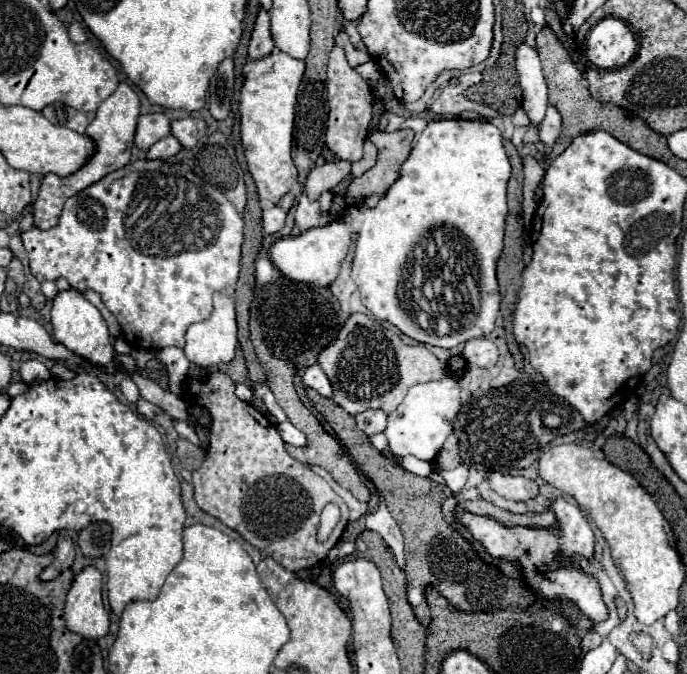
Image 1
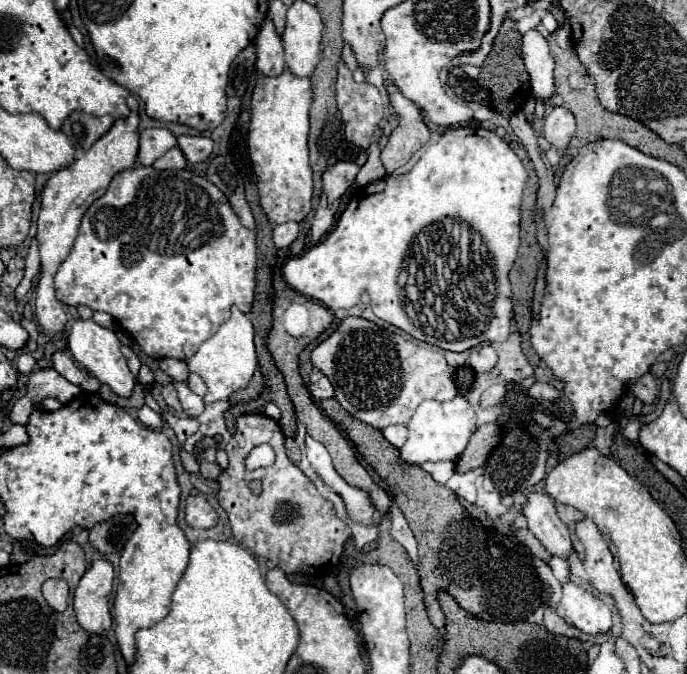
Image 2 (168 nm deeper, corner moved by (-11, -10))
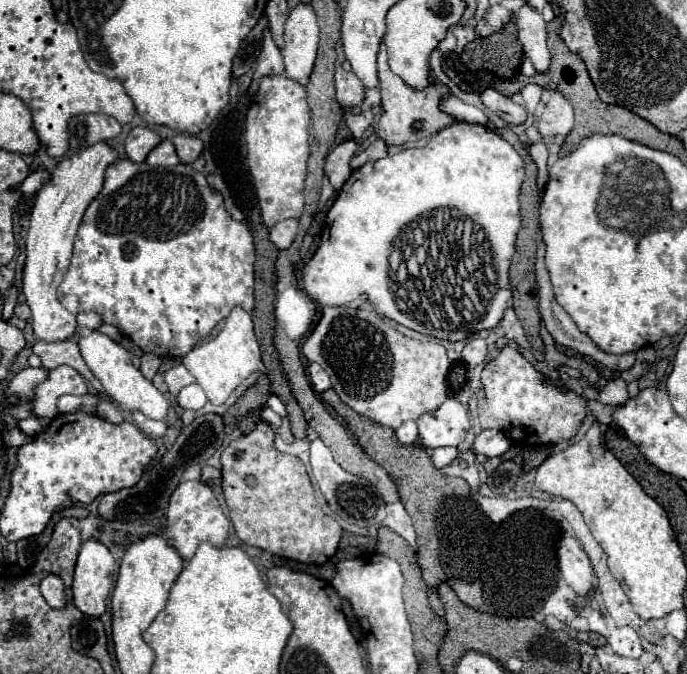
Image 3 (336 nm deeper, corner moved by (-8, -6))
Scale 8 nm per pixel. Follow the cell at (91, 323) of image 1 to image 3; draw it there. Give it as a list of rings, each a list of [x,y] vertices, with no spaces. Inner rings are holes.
[[[94,330],[92,334],[88,336],[78,336],[78,348],[80,348],[80,354],[84,358],[84,362],[88,364],[88,368],[94,372],[94,376],[102,382],[104,386],[104,392],[124,410],[140,410],[144,412],[148,418],[154,418],[154,420],[164,420],[166,418],[166,410],[168,410],[168,400],[164,398],[164,394],[150,382],[146,380],[140,370],[136,370],[130,362],[130,354],[120,346],[116,344],[112,338],[108,338],[106,334]]]

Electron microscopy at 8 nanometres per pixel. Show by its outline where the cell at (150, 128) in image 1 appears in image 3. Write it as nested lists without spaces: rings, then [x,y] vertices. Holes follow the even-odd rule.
[[[138,126],[138,128],[134,128],[134,130],[126,136],[126,142],[124,142],[126,156],[128,156],[132,162],[144,162],[146,156],[148,156],[148,152],[150,152],[152,148],[156,148],[160,142],[162,142],[162,138],[160,138],[152,128]]]

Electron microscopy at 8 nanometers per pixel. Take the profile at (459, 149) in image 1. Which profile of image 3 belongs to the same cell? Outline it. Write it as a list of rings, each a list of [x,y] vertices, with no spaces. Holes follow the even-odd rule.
[[[454,122],[452,126],[440,130],[434,138],[432,136],[422,139],[425,143],[424,147],[406,148],[407,143],[399,146],[397,152],[393,152],[392,156],[386,156],[384,160],[376,160],[372,164],[364,164],[360,170],[354,170],[352,176],[346,180],[344,188],[340,190],[334,206],[330,208],[325,219],[325,226],[322,229],[321,241],[318,250],[314,252],[314,256],[302,266],[302,282],[304,282],[304,290],[308,292],[310,298],[314,298],[320,306],[351,306],[355,300],[358,300],[358,307],[367,308],[371,312],[373,310],[406,326],[412,328],[416,332],[422,332],[426,336],[432,338],[440,338],[440,340],[466,340],[472,334],[480,332],[480,330],[492,330],[500,324],[506,304],[512,298],[512,290],[510,290],[510,282],[508,282],[508,268],[510,268],[510,260],[515,252],[516,234],[520,230],[520,212],[518,212],[518,196],[520,196],[520,186],[524,180],[524,162],[518,156],[518,152],[504,140],[500,138],[494,130],[480,126],[480,124],[468,124],[468,122]]]

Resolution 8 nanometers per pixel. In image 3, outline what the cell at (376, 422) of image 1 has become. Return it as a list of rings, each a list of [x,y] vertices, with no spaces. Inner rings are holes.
[[[404,422],[400,428],[396,428],[394,430],[396,432],[396,436],[398,436],[398,440],[400,440],[400,444],[412,444],[414,440],[416,440],[416,422]]]

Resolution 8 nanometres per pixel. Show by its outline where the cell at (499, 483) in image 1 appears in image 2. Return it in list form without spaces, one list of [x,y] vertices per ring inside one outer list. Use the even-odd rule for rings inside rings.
[[[531,492],[527,496],[527,504],[523,506],[523,514],[529,522],[529,530],[551,556],[565,560],[571,558],[571,554],[575,552],[571,534],[569,528],[559,520],[551,496],[543,492]]]

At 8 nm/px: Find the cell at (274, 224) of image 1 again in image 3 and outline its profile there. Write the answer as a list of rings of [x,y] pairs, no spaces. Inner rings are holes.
[[[282,220],[278,222],[272,230],[270,230],[270,240],[280,248],[280,250],[286,250],[292,240],[296,238],[296,232],[298,232],[298,220]]]

